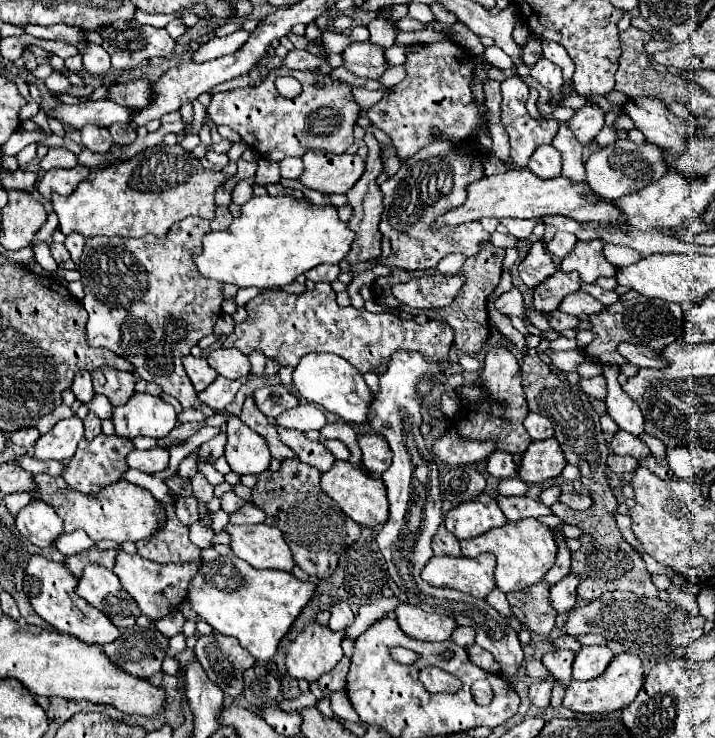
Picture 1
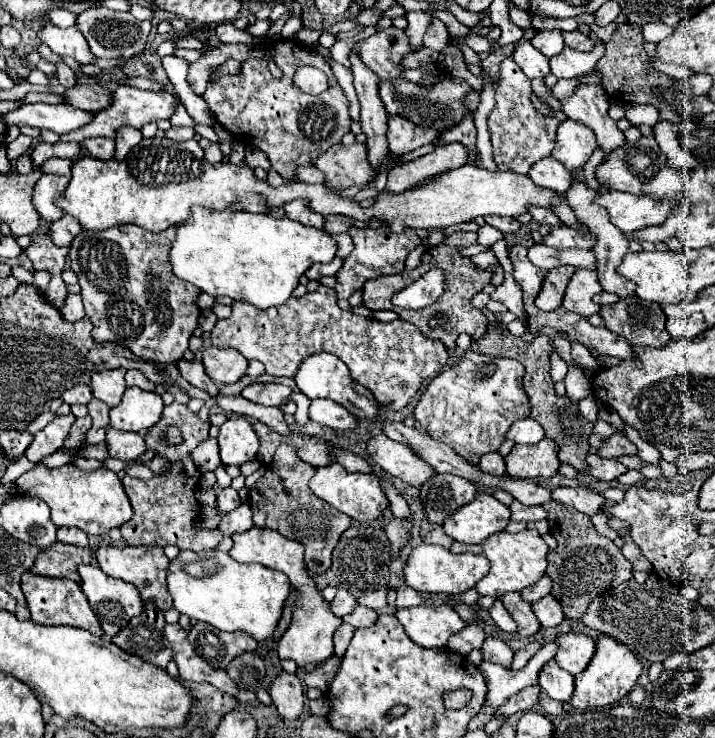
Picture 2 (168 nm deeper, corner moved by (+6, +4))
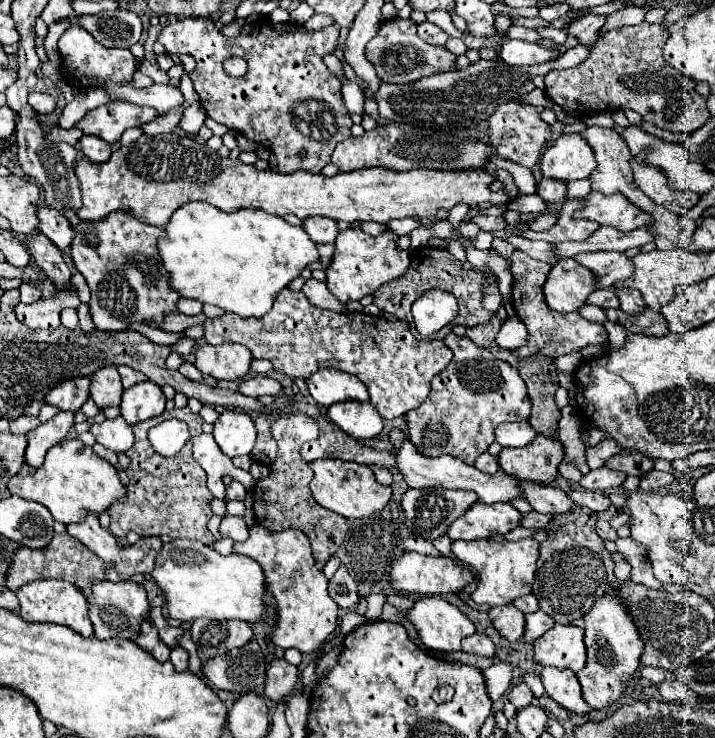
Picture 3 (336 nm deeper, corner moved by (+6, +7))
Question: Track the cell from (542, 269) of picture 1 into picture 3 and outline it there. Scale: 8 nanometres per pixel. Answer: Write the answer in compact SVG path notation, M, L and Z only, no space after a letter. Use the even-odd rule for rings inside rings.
M513 251L509 259L511 259L511 273L515 279L511 303L517 311L517 317L525 323L525 327L529 331L529 341L525 343L525 347L515 349L515 353L519 357L529 357L533 353L545 353L547 357L555 359L555 357L571 353L571 351L581 351L587 345L607 343L607 331L601 323L587 321L579 313L559 313L559 311L553 311L545 305L539 281L545 281L545 277L549 275L549 269L551 269L549 263L535 261L529 255L525 255L523 251Z

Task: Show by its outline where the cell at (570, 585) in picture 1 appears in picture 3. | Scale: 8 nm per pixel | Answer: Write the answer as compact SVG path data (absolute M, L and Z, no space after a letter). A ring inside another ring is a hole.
M537 609L535 613L529 613L525 619L527 619L527 623L525 623L523 641L535 641L535 639L539 639L547 629L551 629L551 627L555 625L555 621L551 619L551 615L541 613L541 609Z

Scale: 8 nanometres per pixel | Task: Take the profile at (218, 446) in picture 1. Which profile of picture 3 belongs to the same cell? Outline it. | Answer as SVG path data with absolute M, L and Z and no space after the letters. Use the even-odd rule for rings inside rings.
M201 433L201 435L193 437L191 443L193 443L195 461L205 469L205 473L209 477L207 487L213 493L213 497L225 499L225 485L223 485L225 475L229 475L231 479L243 483L247 491L253 491L255 479L251 477L251 473L243 471L243 469L237 469L231 463L231 459L221 453L221 449L217 447L217 443L215 443L215 439L211 435Z

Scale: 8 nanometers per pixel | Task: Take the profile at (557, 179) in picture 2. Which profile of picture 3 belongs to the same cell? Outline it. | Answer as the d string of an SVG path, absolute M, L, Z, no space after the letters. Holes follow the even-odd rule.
M541 177L537 183L537 193L545 199L545 203L559 203L567 195L567 183L551 181L551 177Z

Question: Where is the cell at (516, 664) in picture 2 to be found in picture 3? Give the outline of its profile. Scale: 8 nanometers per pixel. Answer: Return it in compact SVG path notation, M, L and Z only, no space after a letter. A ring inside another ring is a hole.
M505 659L505 661L495 661L489 669L483 671L485 683L487 683L487 693L489 699L495 703L501 699L501 695L509 689L511 685L511 677L513 677L513 665Z

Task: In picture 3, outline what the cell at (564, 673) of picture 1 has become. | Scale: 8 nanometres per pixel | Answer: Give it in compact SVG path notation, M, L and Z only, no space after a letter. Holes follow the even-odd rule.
M543 667L541 679L545 685L545 693L557 701L561 707L565 707L571 713L589 713L589 705L585 705L581 697L581 685L577 681L577 675L569 669L551 669Z

